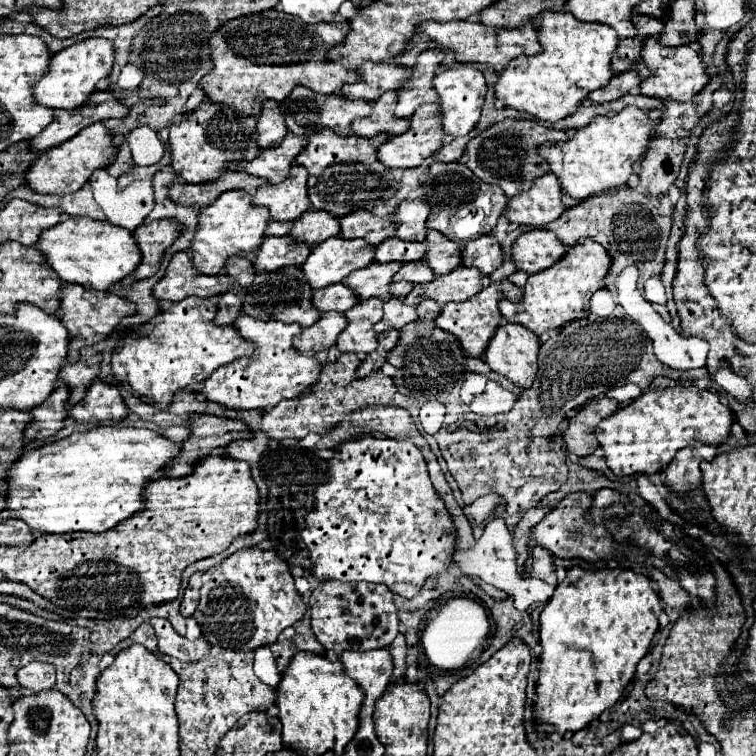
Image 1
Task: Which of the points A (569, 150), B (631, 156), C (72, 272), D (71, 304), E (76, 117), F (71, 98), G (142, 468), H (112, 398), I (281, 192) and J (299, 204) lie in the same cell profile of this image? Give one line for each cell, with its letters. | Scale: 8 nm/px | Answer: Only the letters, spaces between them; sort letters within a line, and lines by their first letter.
A B
C
D
E
F
G
H
I J

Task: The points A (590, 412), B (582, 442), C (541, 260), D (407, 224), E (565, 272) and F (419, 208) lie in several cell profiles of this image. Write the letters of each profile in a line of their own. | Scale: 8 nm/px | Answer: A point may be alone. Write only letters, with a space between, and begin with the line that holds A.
A B
C
D F
E

